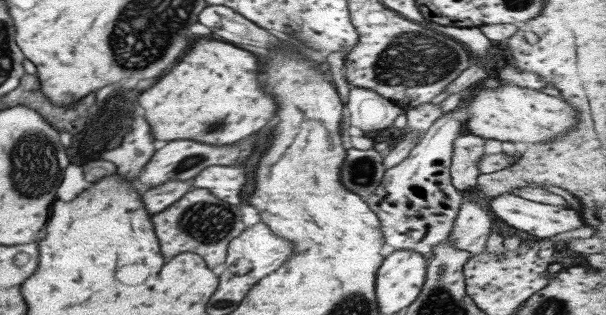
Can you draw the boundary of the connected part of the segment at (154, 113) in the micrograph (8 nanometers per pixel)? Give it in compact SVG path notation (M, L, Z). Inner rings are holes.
M202 38L194 42L190 52L184 54L166 76L138 96L138 106L144 110L144 120L148 122L154 140L194 140L212 146L228 146L258 132L274 116L274 100L260 90L256 74L258 64L250 52L226 42Z

